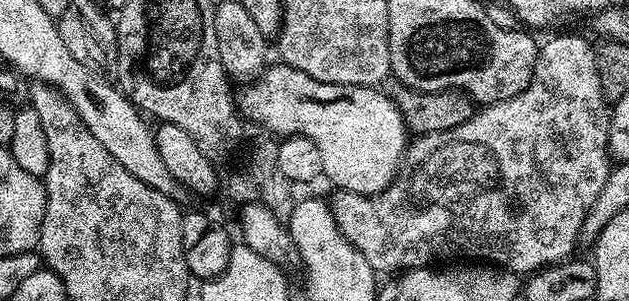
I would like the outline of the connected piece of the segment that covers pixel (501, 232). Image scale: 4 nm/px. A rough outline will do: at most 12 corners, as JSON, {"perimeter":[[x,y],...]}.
{"perimeter":[[594,46],[334,192],[381,275],[568,258],[607,183]]}

